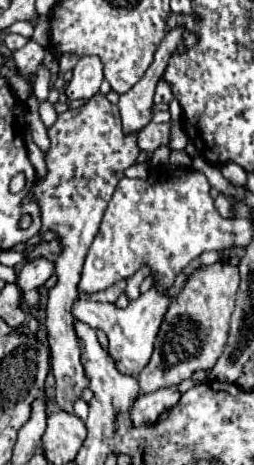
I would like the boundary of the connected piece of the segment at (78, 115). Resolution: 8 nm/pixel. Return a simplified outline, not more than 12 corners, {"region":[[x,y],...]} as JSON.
{"region":[[102,93],[48,129],[32,189],[62,241],[46,329],[64,411],[88,379],[72,307],[118,181],[140,151]]}

